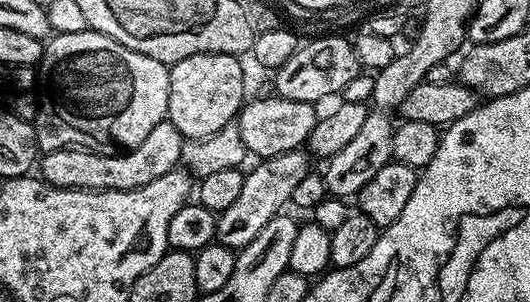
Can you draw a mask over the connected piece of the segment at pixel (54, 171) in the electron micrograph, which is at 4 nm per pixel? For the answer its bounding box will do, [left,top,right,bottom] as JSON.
[39,120,186,190]

